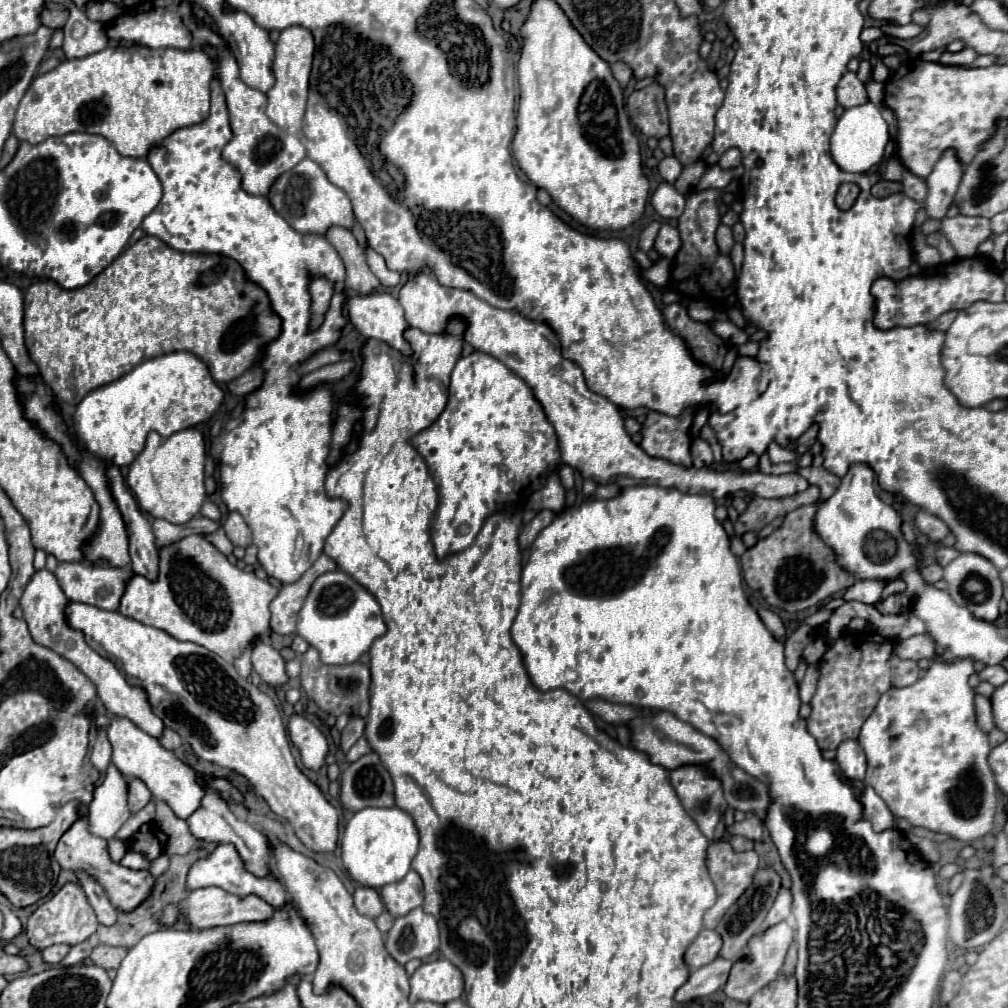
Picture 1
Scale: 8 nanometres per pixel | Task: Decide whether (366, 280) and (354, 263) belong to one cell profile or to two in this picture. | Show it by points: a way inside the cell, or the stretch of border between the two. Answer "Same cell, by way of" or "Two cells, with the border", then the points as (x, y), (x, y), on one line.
Same cell, by way of (361, 270)

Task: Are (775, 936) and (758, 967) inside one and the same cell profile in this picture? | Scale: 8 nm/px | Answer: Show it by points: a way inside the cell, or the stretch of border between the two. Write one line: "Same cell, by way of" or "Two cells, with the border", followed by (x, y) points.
Same cell, by way of (767, 952)

